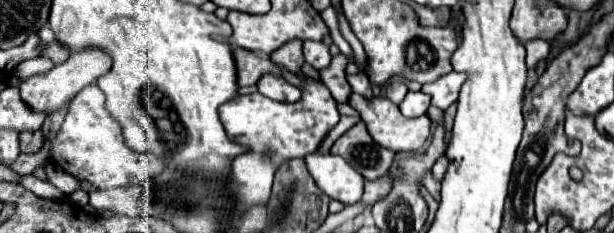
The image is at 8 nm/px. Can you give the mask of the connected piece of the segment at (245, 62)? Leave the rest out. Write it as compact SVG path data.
M232 49L234 63L236 63L236 81L240 87L256 85L258 77L264 73L280 75L280 69L270 63L268 57L260 57L248 49Z

